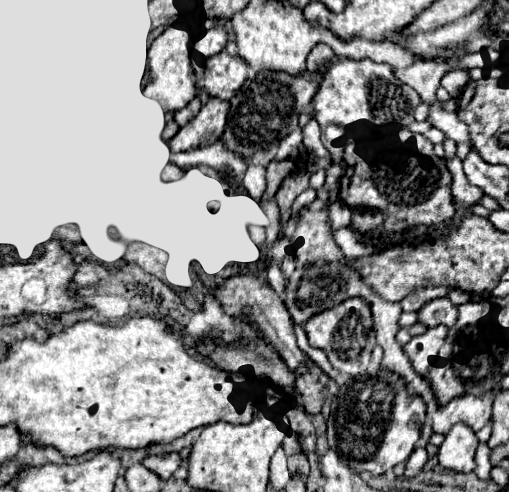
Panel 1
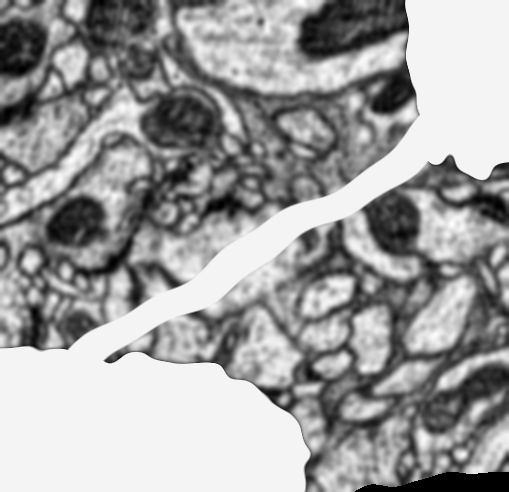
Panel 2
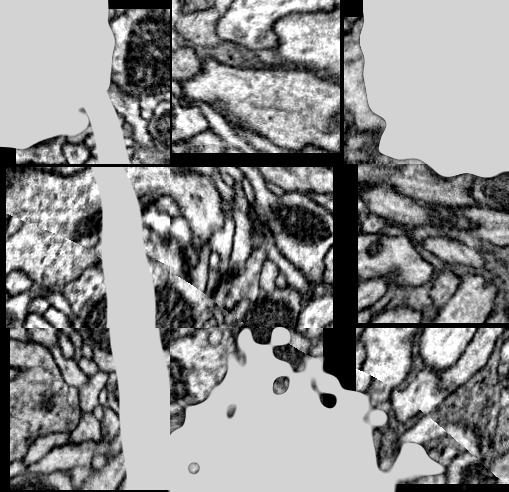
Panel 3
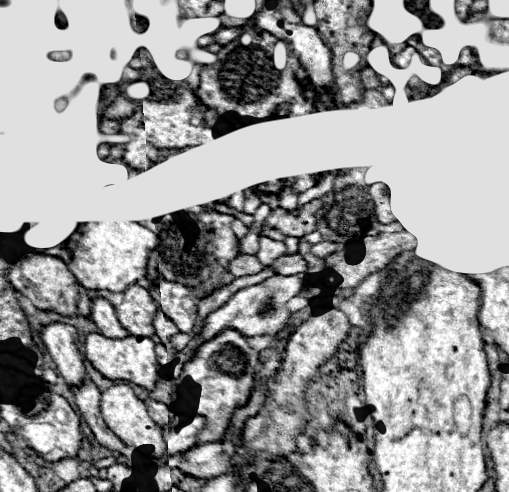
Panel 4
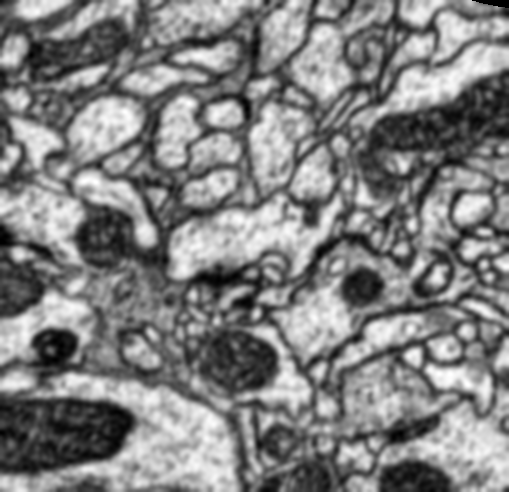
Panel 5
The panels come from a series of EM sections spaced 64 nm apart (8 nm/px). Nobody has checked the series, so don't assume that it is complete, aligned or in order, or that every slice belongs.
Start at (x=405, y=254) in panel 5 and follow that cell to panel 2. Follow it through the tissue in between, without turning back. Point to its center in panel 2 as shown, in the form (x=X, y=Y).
(x=32, y=259)

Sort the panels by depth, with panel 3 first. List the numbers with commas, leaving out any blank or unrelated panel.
3, 1, 4, 2, 5

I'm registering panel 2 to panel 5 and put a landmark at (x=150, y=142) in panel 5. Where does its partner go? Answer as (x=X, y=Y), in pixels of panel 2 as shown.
(x=389, y=326)

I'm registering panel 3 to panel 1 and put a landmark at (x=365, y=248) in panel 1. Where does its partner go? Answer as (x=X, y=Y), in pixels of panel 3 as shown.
(x=168, y=194)

